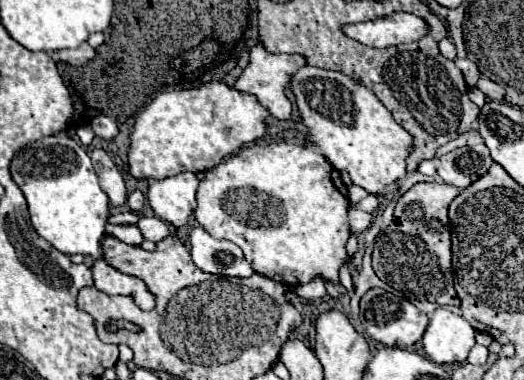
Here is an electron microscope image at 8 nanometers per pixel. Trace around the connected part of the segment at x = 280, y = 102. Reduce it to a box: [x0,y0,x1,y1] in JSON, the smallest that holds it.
[235,41,307,119]

